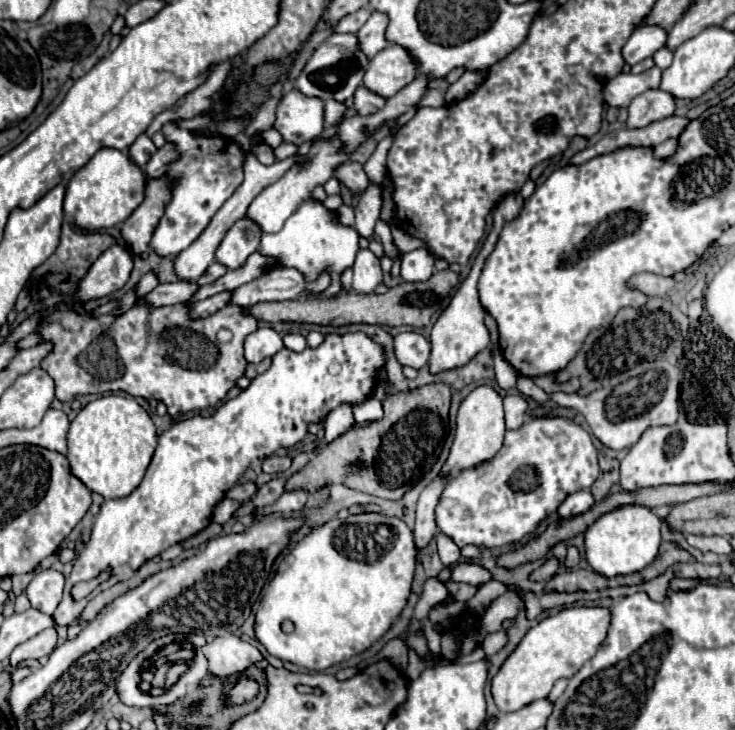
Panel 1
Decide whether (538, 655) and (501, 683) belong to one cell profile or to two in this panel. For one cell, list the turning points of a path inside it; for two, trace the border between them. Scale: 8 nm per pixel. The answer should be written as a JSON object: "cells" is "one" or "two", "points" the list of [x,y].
{"cells":"one","points":[[525,677]]}

